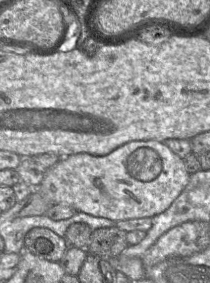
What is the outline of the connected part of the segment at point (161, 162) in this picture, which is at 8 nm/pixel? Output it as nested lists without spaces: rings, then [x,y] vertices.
[[[133,140],[102,156],[81,152],[60,157],[46,170],[38,189],[49,206],[63,204],[77,212],[119,221],[164,212],[189,179],[183,158],[162,141]]]

